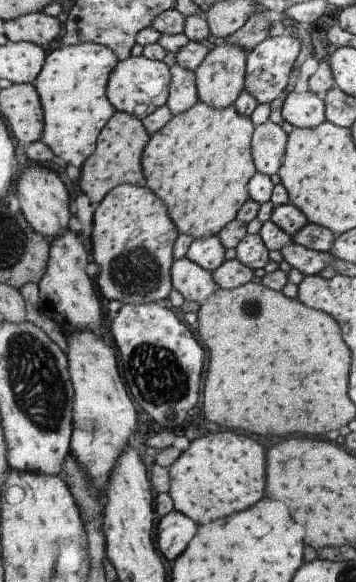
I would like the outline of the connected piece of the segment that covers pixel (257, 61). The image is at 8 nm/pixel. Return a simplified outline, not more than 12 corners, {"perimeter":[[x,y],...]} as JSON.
{"perimeter":[[292,33],[267,36],[246,56],[245,91],[278,98],[302,50]]}

